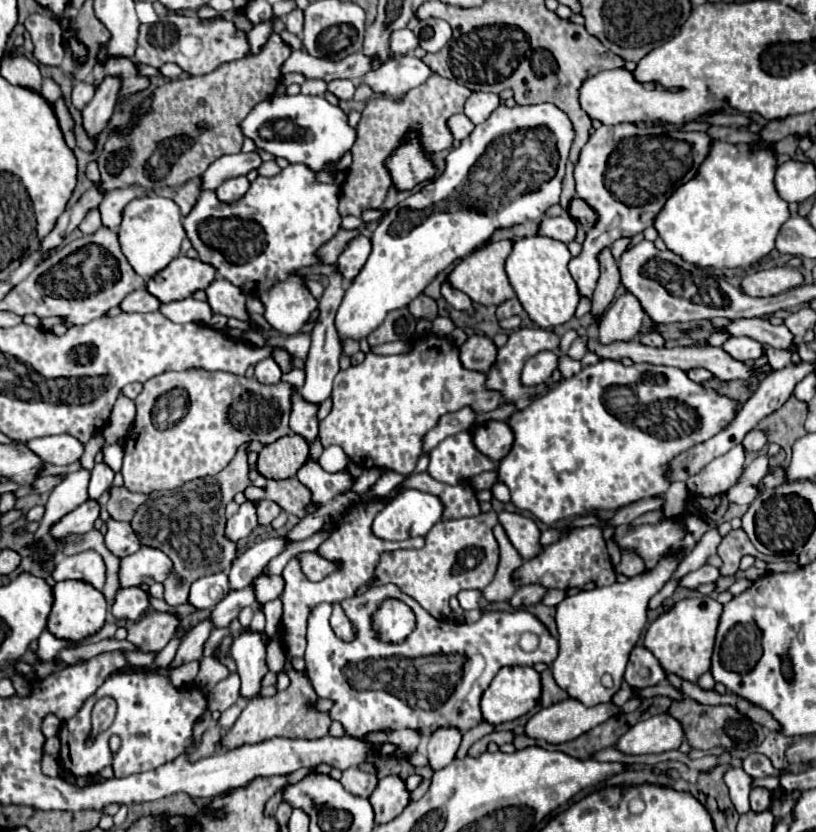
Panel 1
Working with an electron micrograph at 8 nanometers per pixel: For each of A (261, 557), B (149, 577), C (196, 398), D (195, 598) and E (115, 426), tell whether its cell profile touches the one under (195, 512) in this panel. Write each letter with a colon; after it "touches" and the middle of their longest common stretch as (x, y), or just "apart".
A: touches (232, 562)
B: touches (171, 564)
C: touches (201, 477)
D: touches (199, 578)
E: apart

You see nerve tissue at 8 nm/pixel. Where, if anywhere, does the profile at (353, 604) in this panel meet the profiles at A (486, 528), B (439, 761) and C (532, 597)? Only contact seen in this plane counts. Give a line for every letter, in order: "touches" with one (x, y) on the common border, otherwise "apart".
A: touches (411, 597)
B: touches (446, 725)
C: touches (516, 609)

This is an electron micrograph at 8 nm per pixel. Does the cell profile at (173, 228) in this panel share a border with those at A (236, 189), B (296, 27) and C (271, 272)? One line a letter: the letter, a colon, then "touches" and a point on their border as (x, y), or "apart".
A: apart
B: apart
C: touches (183, 227)

